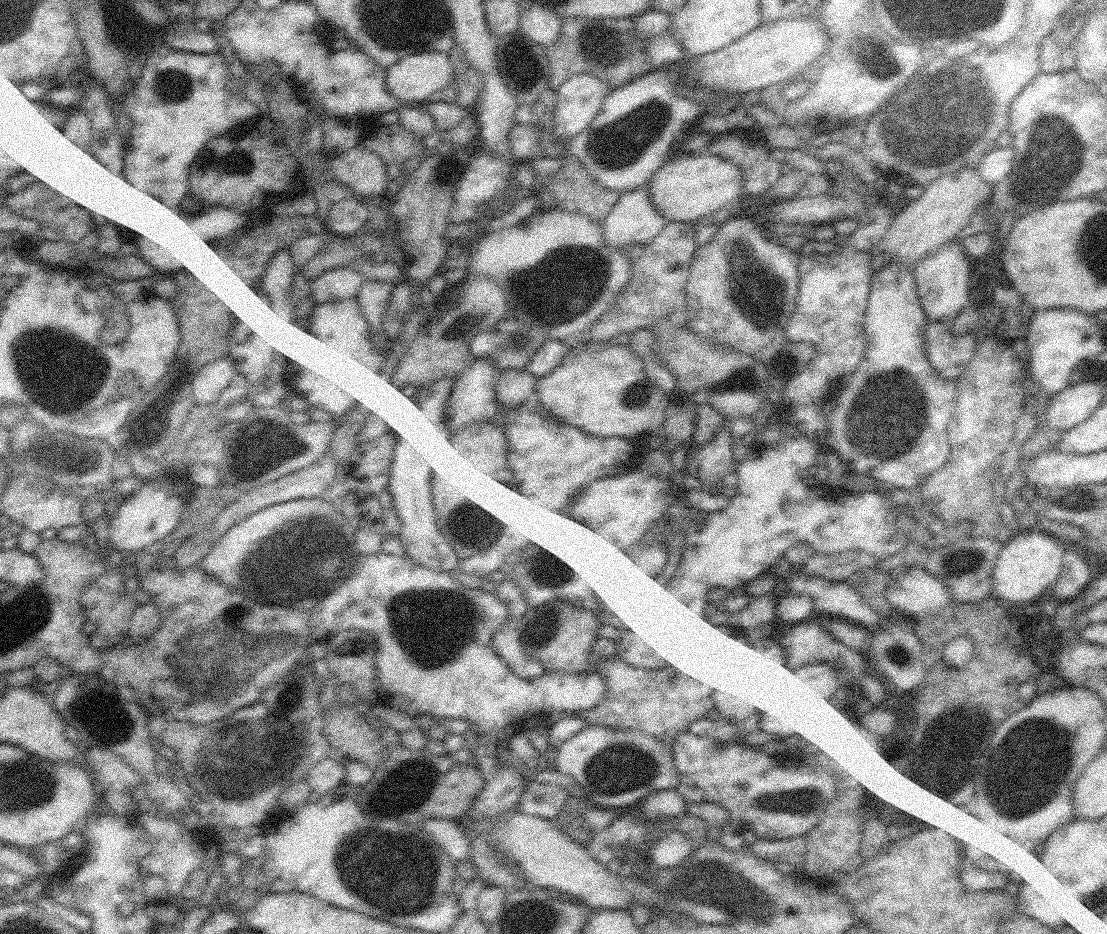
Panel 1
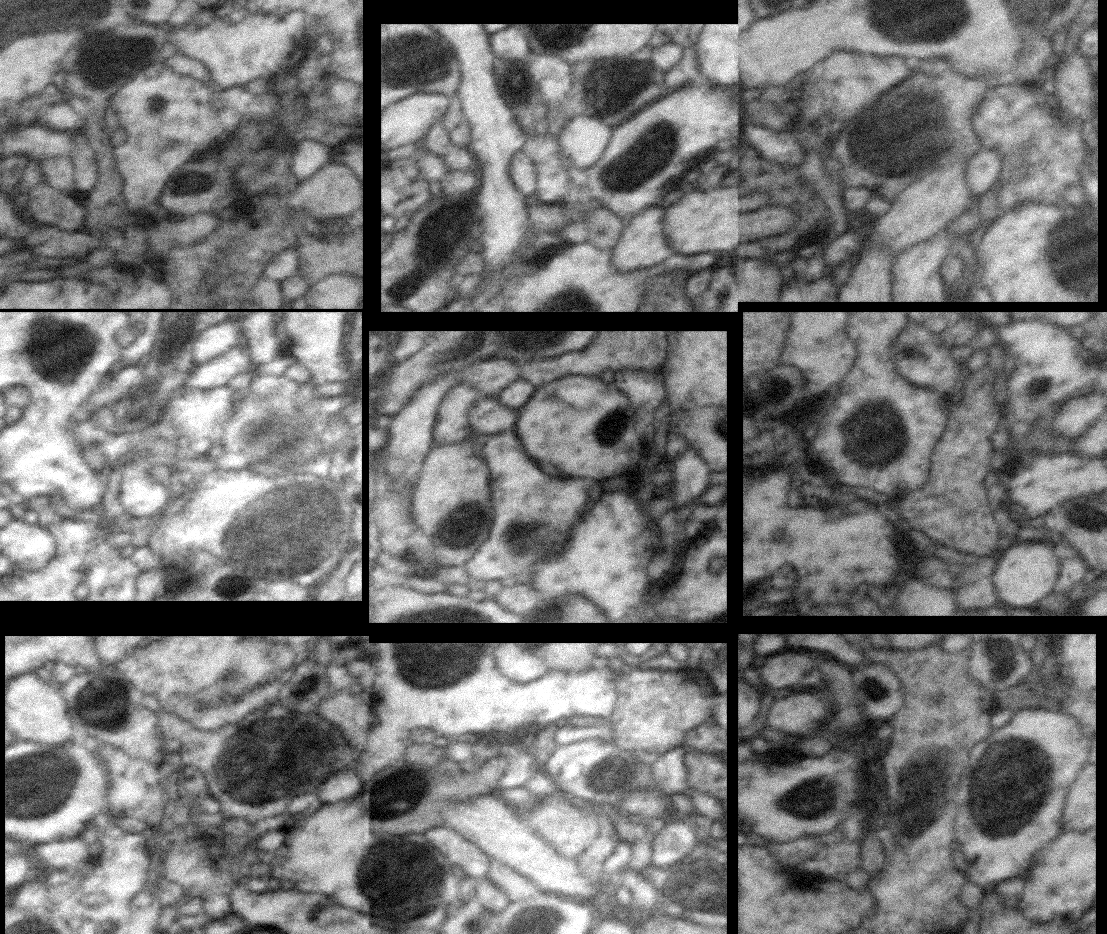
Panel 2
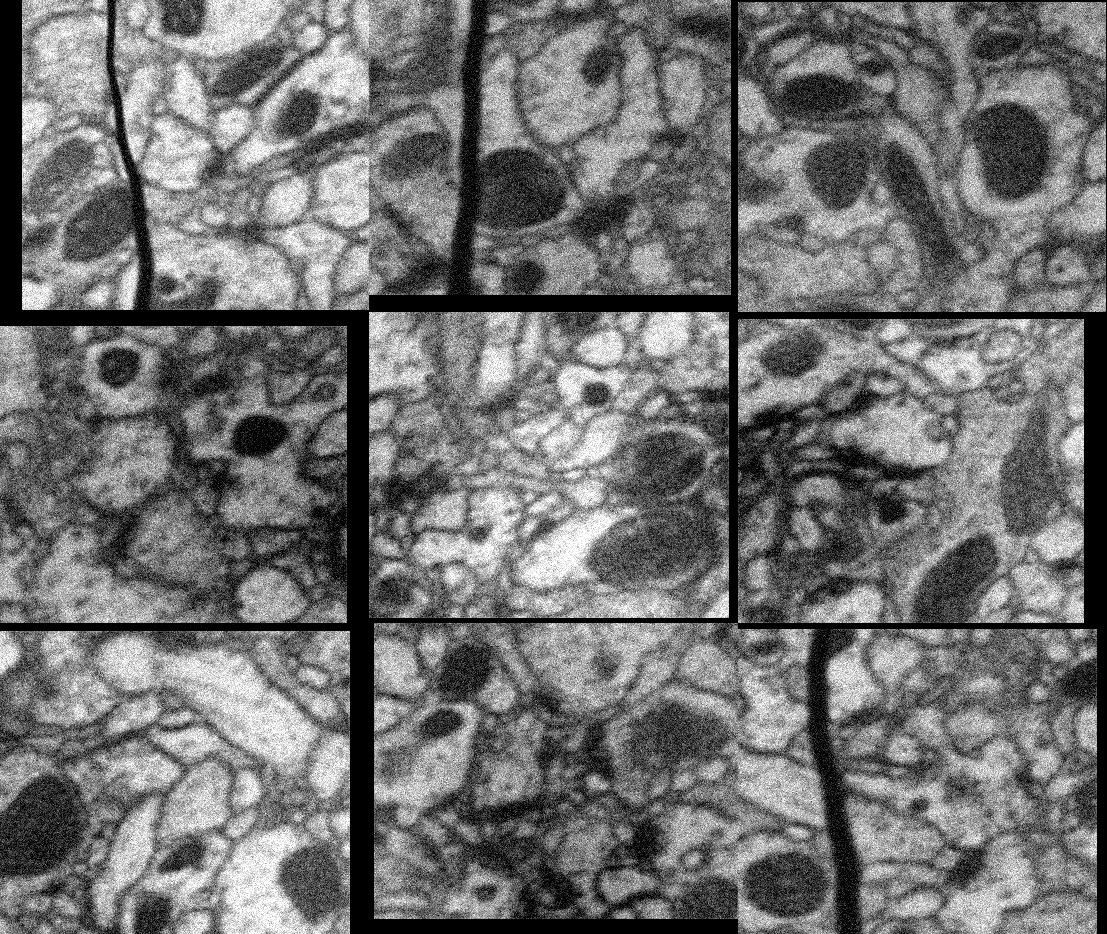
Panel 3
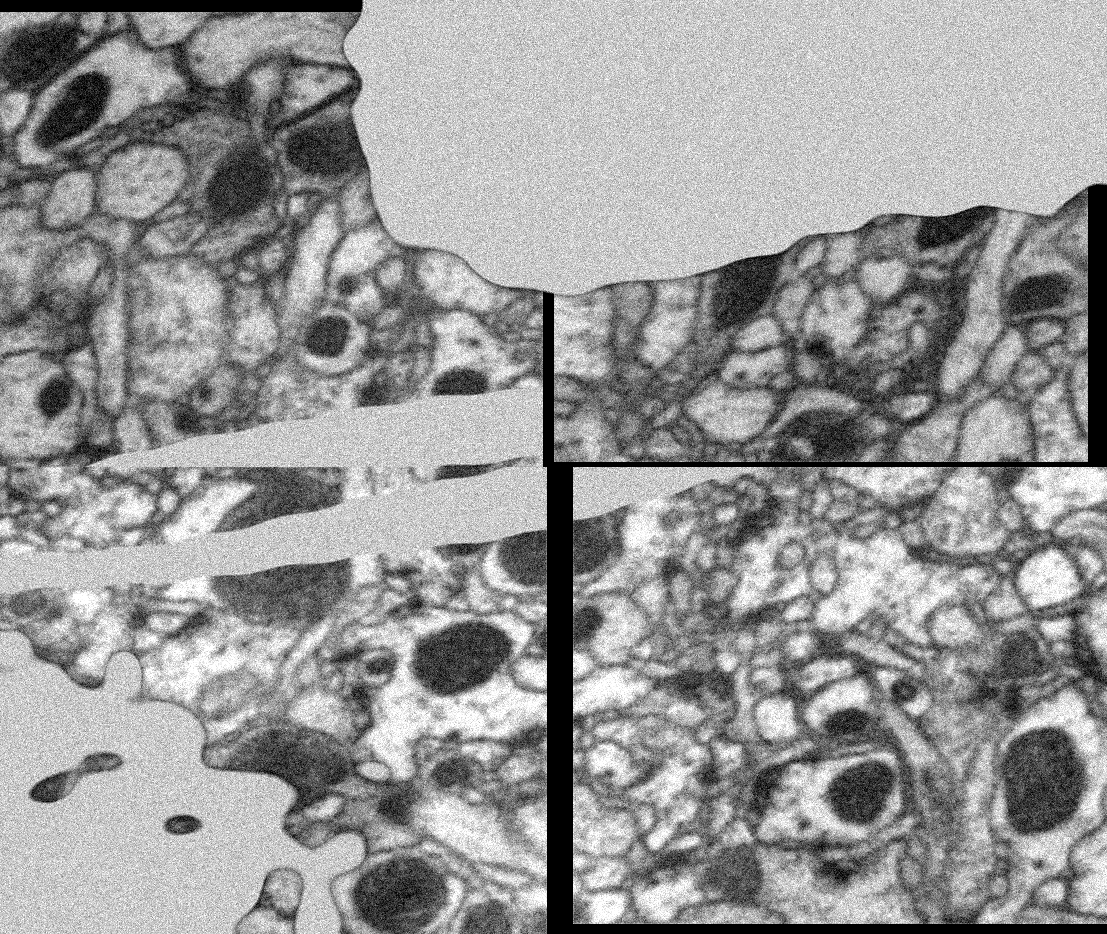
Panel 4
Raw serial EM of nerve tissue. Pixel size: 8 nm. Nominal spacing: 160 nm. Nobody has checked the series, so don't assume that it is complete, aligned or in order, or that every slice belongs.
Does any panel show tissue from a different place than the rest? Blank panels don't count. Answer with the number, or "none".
none

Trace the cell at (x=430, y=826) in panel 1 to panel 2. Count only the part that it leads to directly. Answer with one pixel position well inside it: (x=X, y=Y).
(x=462, y=853)

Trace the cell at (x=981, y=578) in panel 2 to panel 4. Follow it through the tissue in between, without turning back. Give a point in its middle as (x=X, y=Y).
(x=1004, y=604)

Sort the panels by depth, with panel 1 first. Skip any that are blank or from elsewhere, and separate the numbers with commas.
1, 2, 4, 3

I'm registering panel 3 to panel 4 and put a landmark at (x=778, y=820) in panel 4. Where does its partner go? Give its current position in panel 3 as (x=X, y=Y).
(x=745, y=193)

